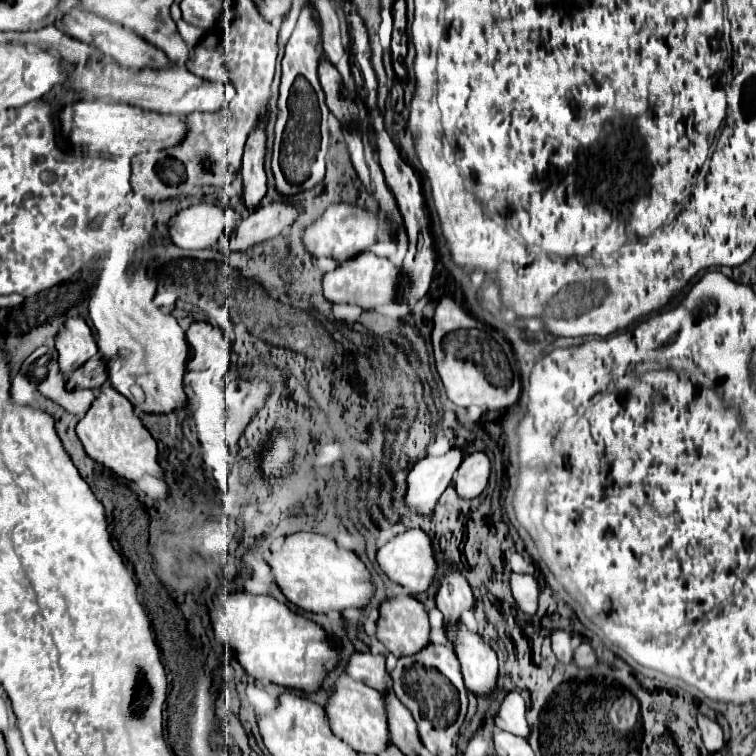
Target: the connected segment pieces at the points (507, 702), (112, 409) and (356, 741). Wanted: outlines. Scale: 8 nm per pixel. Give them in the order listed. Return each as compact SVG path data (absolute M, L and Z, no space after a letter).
M510 692L504 698L494 722L504 732L516 734L516 736L526 738L526 740L530 736L530 726L528 726L528 720L526 720L526 704L524 704L524 698L518 692Z
M106 388L94 400L90 412L78 422L76 434L88 454L96 464L110 470L116 478L124 478L128 482L138 482L142 476L154 476L162 480L162 468L158 466L158 450L156 440L144 428L142 420L134 414L132 404L122 398L114 388Z
M340 676L330 702L326 704L330 726L338 738L348 742L354 750L362 754L382 754L390 744L386 698L378 690L366 686L364 682L352 680L350 676Z

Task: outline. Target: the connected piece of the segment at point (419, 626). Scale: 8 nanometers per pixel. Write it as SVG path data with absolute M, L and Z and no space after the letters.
M398 596L382 602L380 606L380 618L376 624L376 638L396 656L412 656L424 650L430 644L430 622L428 622L428 612L424 604L420 604L412 596Z

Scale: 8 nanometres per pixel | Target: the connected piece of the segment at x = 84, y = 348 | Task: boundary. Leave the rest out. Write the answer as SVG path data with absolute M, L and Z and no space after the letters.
M70 318L66 322L64 334L56 336L56 350L60 372L66 378L98 352L94 336L82 318Z

